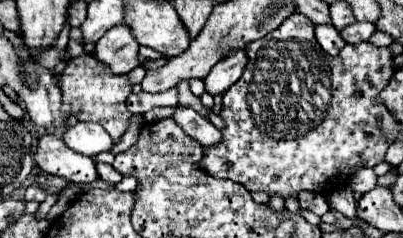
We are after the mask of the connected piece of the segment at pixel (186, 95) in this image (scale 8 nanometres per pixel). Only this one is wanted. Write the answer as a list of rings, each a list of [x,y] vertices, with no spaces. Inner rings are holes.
[[[182,80],[177,84],[178,102],[184,107],[196,110],[201,116],[207,118],[207,108],[201,103],[199,97],[193,95],[189,88],[189,81]]]

